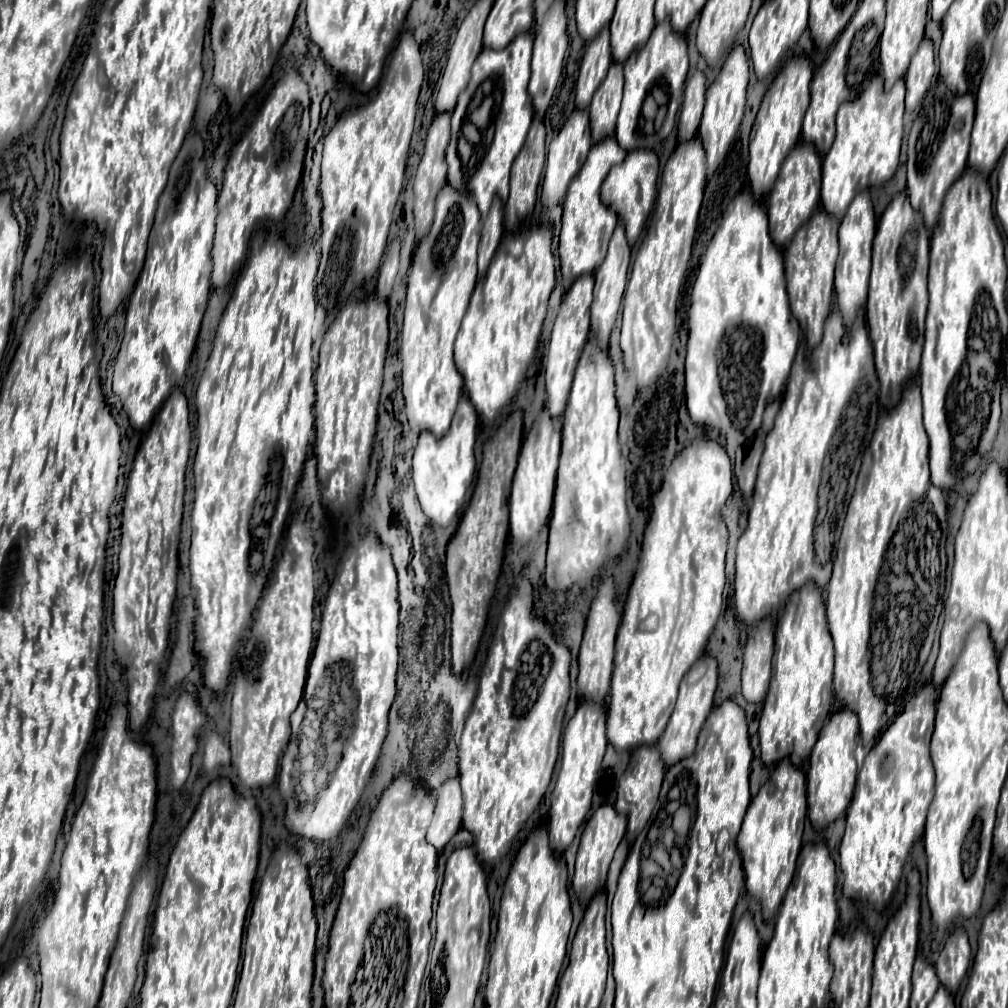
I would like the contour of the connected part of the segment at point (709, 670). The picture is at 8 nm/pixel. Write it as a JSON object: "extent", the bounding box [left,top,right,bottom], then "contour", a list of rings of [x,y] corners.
{"extent":[658,656,718,766],"contour":[[[700,656],[694,666],[686,672],[686,676],[680,682],[680,692],[678,700],[674,706],[674,712],[670,716],[670,722],[664,730],[664,734],[658,740],[658,750],[666,766],[676,764],[678,760],[690,756],[696,746],[698,732],[708,716],[708,712],[714,706],[714,692],[716,692],[716,680],[718,680],[718,670],[716,670],[716,660],[712,656]]]}

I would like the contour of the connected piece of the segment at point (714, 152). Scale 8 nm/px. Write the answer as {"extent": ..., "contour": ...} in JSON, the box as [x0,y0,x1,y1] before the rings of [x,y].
{"extent":[700,44,748,176],"contour":[[[738,44],[732,48],[730,56],[726,56],[718,76],[706,90],[706,106],[704,116],[700,122],[700,140],[706,150],[706,162],[708,162],[708,176],[714,174],[718,164],[724,160],[726,150],[736,138],[744,106],[746,106],[746,86],[748,86],[748,58],[744,54],[744,48]]]}

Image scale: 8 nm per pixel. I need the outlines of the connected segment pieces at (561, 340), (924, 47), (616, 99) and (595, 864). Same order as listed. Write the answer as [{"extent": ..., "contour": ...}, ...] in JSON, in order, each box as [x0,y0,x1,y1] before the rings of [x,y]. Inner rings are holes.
[{"extent":[546,272,594,416],"contour":[[[594,272],[580,276],[564,294],[554,328],[550,338],[550,350],[546,358],[546,394],[548,394],[548,410],[550,416],[562,416],[566,408],[566,400],[570,394],[574,370],[580,358],[580,352],[586,344],[590,332],[590,304],[592,304],[592,288],[594,288]]]},{"extent":[906,36,934,110],"contour":[[[924,36],[906,72],[906,110],[916,110],[934,76],[934,42]]]},{"extent":[590,62,622,142],"contour":[[[612,62],[610,72],[606,74],[606,80],[598,86],[598,92],[594,92],[594,100],[590,102],[590,128],[592,128],[592,140],[598,142],[614,132],[616,116],[620,110],[622,100],[622,64]]]},{"extent":[572,806,628,906],"contour":[[[600,806],[592,816],[590,820],[586,822],[586,828],[582,832],[582,838],[580,838],[580,846],[578,846],[578,856],[576,856],[576,872],[574,872],[574,878],[572,878],[572,886],[574,886],[574,892],[580,896],[580,902],[586,906],[592,898],[592,894],[598,890],[598,888],[604,888],[604,882],[606,882],[606,872],[608,872],[608,866],[610,866],[610,860],[614,856],[614,850],[618,846],[618,842],[622,840],[624,832],[626,832],[626,822],[628,818],[620,812],[614,810],[614,806]]]}]

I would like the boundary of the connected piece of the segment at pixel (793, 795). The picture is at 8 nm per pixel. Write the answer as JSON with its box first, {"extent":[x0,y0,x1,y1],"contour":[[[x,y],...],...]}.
{"extent":[736,760,806,920],"contour":[[[782,760],[782,764],[774,768],[770,780],[752,798],[742,822],[742,830],[736,838],[736,846],[744,862],[746,890],[748,894],[758,896],[766,920],[770,920],[776,914],[786,894],[786,888],[792,882],[796,856],[802,844],[804,818],[806,818],[806,776],[800,768],[794,768],[790,760]]]}

